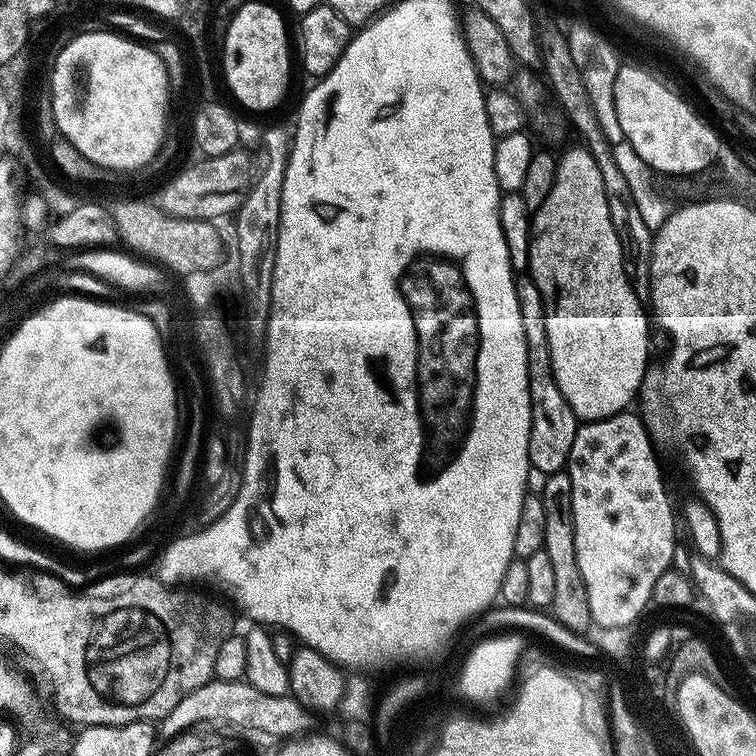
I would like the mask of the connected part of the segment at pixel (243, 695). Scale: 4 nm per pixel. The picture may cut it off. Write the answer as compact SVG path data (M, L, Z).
M211 679L208 683L198 686L170 714L159 721L158 732L161 737L171 738L195 729L198 724L229 724L232 728L249 728L248 732L254 734L263 729L270 738L275 736L288 736L284 738L296 738L308 724L309 715L305 708L291 694L287 696L275 696L274 694L262 694L262 690L254 690L244 680L218 680Z

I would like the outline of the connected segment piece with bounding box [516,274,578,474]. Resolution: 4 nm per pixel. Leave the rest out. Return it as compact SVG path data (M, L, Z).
M527 274L516 276L516 293L518 306L522 310L522 330L526 330L528 347L528 385L532 407L528 462L529 465L538 467L547 474L562 472L568 466L570 446L574 446L578 421L574 410L570 410L566 398L562 398L562 390L558 390L558 382L554 382L554 370L550 366L550 342L546 338L542 294L538 294L538 286L534 286L532 277Z

